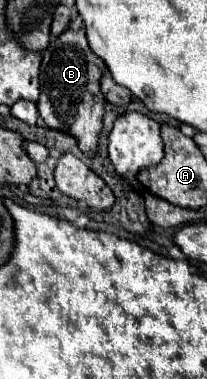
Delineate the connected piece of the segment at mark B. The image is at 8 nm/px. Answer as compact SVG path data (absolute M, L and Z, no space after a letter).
M67 29L57 39L49 43L43 51L41 63L41 95L37 99L37 109L47 127L71 133L77 139L79 149L87 157L97 155L99 133L103 127L103 113L107 99L99 89L99 77L103 77L105 61L97 57L85 39L85 29Z

